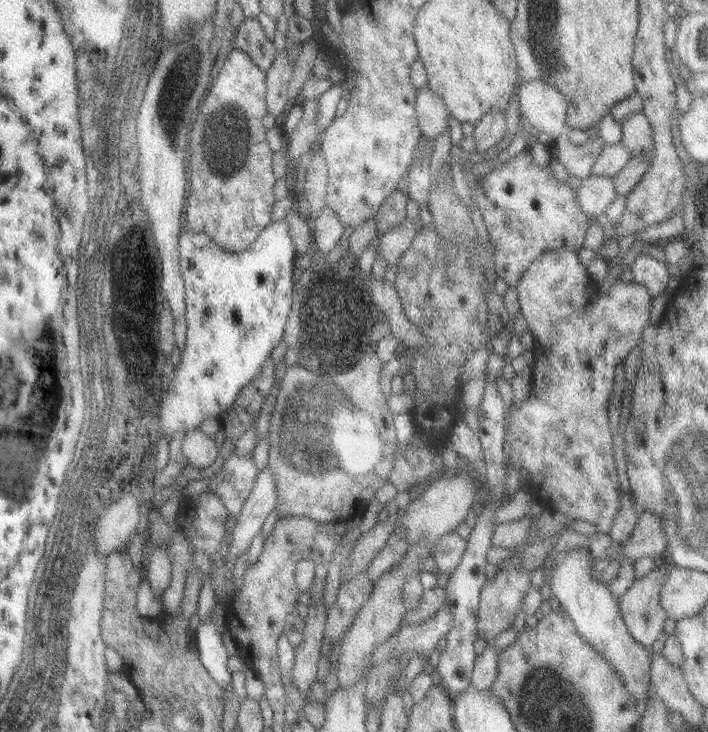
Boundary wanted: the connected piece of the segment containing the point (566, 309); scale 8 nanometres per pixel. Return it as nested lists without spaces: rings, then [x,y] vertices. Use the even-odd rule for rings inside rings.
[[[560,248],[541,253],[517,279],[515,283],[515,292],[517,292],[517,302],[519,303],[519,314],[523,317],[526,325],[526,331],[530,332],[534,338],[534,344],[531,350],[534,352],[533,363],[531,370],[531,390],[529,396],[517,404],[508,407],[508,425],[504,431],[503,438],[503,453],[504,463],[511,463],[514,470],[519,471],[519,468],[527,472],[527,483],[529,491],[533,493],[537,502],[542,504],[542,509],[559,511],[565,515],[567,520],[575,521],[580,524],[589,523],[595,525],[598,530],[597,534],[607,534],[611,527],[613,516],[617,513],[622,498],[619,491],[619,482],[617,481],[616,467],[614,466],[613,442],[611,432],[609,431],[609,422],[607,421],[607,407],[609,398],[611,397],[614,370],[617,363],[624,362],[625,356],[629,350],[641,341],[641,332],[645,326],[649,326],[649,306],[653,297],[649,295],[643,286],[634,284],[630,279],[613,279],[606,278],[600,284],[587,274],[586,266],[581,266],[575,252],[571,249]]]

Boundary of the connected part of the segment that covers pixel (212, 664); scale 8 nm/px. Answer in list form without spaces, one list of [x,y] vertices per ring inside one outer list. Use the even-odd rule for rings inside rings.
[[[213,608],[209,612],[208,620],[203,625],[199,625],[193,633],[195,637],[195,650],[205,672],[211,677],[211,680],[219,685],[221,692],[223,692],[227,691],[227,689],[232,689],[231,677],[233,677],[233,674],[227,668],[228,655],[223,642],[221,642],[221,634],[217,633],[211,621]]]

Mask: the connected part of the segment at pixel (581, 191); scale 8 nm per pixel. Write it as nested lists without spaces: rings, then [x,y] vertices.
[[[590,176],[585,180],[581,179],[579,186],[573,188],[577,206],[584,214],[592,216],[603,213],[616,195],[611,177],[606,176]]]

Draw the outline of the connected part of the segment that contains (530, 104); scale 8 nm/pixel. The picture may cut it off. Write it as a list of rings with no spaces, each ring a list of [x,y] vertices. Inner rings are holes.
[[[531,80],[519,82],[517,90],[518,109],[521,119],[529,122],[536,132],[544,132],[553,141],[566,128],[566,104],[563,95],[555,87],[543,81]]]

